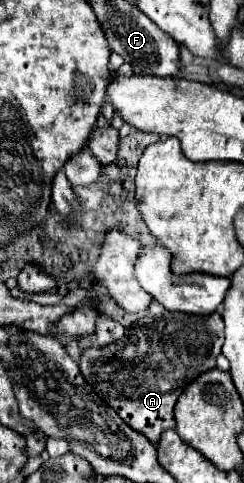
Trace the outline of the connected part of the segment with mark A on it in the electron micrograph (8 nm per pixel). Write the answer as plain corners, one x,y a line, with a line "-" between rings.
165,312
163,316
145,314
131,328
125,330
125,336
109,346
87,348
79,360
81,374
93,386
93,390
137,432
143,432
151,444
159,442
161,432
175,428
173,406
191,378
215,366
215,358
221,354
223,346
223,318
215,316
187,316
183,312

